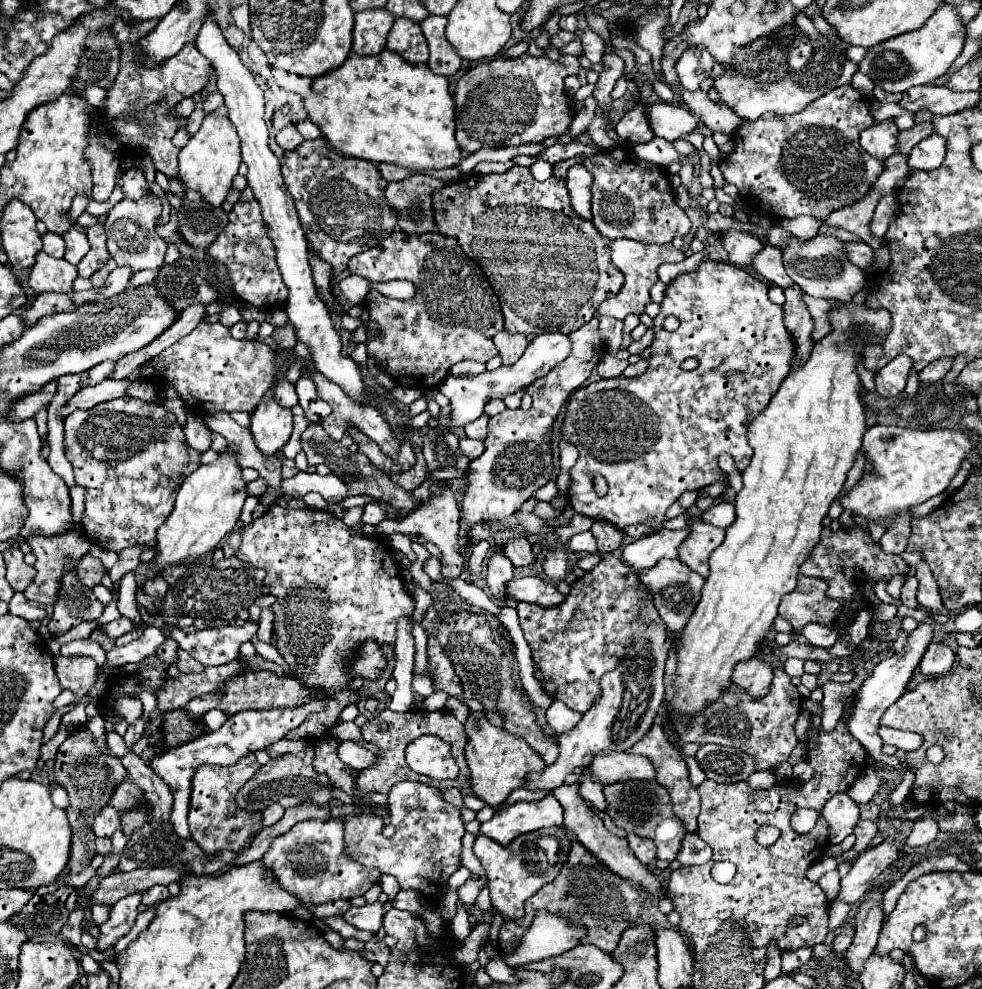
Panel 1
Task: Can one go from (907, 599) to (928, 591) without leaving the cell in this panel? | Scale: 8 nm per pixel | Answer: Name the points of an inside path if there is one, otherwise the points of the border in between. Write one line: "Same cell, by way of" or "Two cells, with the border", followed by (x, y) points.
Two cells, with the border (912, 572), (917, 576), (917, 579), (919, 580), (917, 593), (919, 606)

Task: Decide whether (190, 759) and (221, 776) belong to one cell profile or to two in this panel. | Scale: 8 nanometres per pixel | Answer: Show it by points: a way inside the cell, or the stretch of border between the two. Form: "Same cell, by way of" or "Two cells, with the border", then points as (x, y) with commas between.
Two cells, with the border (191, 838), (188, 814), (192, 780), (195, 771), (203, 765), (228, 767), (238, 763), (246, 754), (255, 754)

